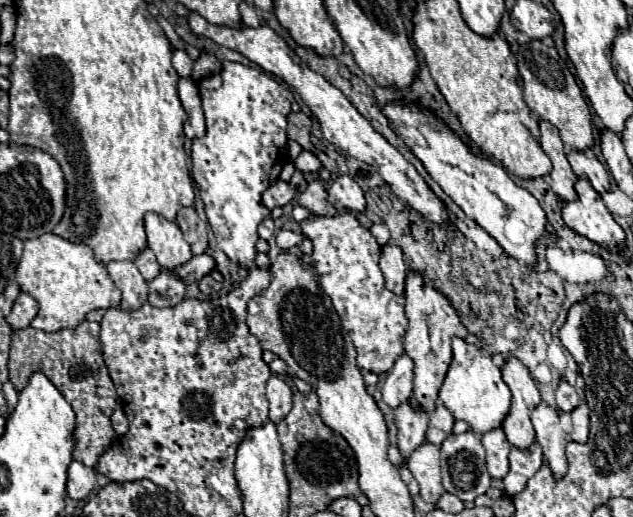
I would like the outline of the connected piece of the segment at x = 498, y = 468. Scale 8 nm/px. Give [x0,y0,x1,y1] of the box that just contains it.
[481,428,509,480]

